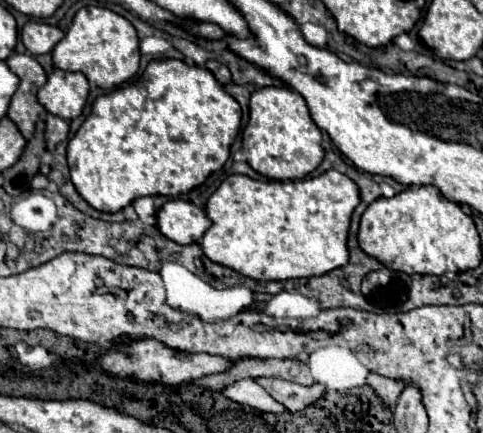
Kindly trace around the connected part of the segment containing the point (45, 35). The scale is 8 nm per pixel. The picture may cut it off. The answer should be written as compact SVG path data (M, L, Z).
M29 21L23 27L21 41L23 41L23 45L27 47L27 51L31 55L43 55L43 53L49 53L55 47L55 43L59 43L63 39L63 35L65 33L59 27L53 27L53 25L47 25L47 23Z

